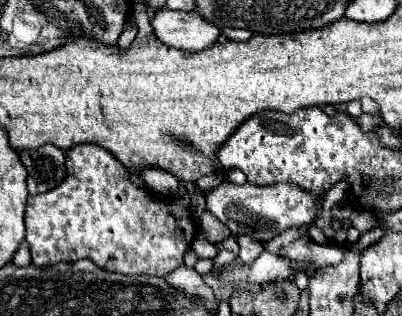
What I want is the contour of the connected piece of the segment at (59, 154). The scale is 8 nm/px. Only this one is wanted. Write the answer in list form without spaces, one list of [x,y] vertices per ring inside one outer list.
[[[44,144],[38,150],[20,152],[20,160],[28,170],[26,184],[30,194],[40,194],[50,188],[56,188],[56,184],[64,180],[66,176],[64,156],[66,152],[52,144]]]

